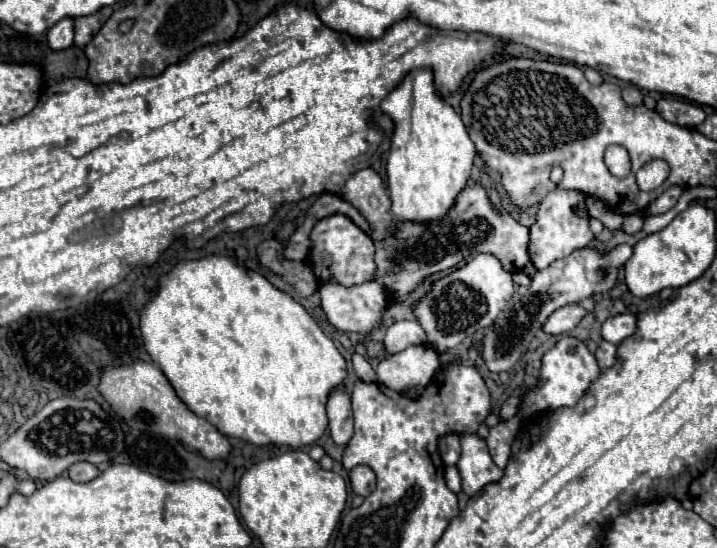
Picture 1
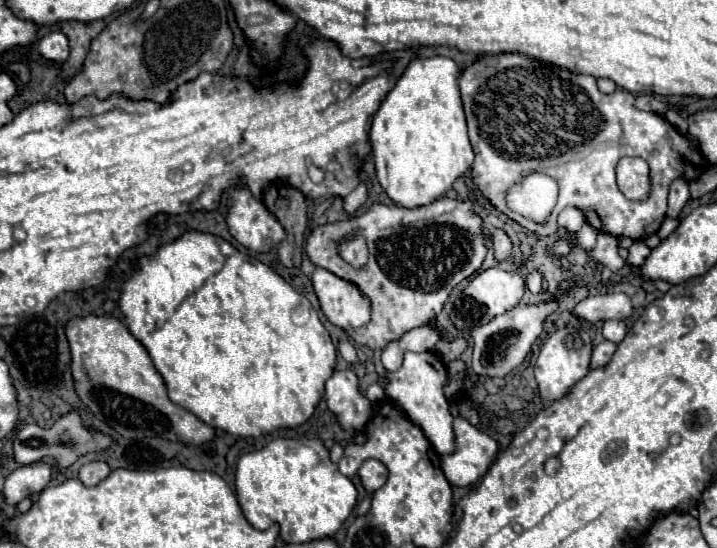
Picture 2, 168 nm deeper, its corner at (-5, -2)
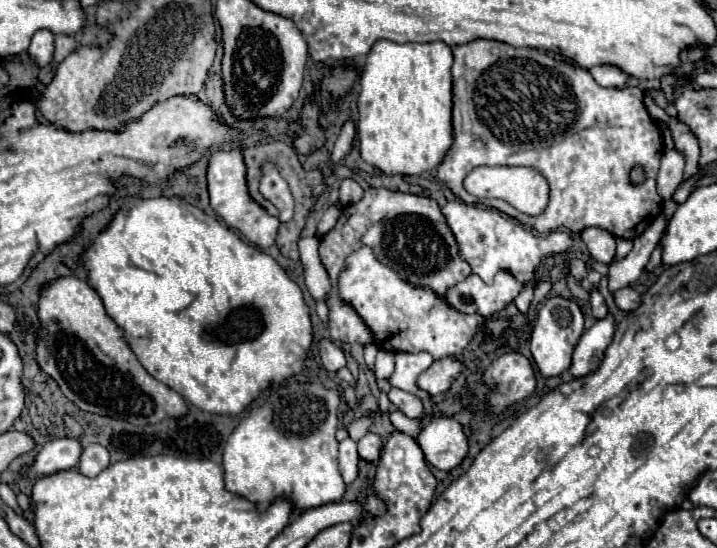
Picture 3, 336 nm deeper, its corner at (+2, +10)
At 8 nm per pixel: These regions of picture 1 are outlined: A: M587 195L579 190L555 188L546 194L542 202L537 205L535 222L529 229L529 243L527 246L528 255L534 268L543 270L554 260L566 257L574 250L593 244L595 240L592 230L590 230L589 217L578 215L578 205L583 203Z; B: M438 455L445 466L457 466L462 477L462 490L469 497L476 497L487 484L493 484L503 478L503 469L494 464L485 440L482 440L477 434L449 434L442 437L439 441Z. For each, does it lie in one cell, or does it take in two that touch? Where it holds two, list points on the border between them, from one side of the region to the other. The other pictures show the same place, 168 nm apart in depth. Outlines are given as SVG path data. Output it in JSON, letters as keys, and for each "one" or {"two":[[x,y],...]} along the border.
{"A":"one","B":{"two":[[459,435],[460,455],[456,464]]}}

